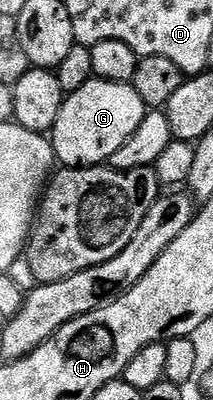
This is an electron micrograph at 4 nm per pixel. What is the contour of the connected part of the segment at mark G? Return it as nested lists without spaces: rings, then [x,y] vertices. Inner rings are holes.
[[[94,79],[68,94],[51,130],[53,156],[65,167],[101,167],[143,123],[147,106],[132,84]]]

